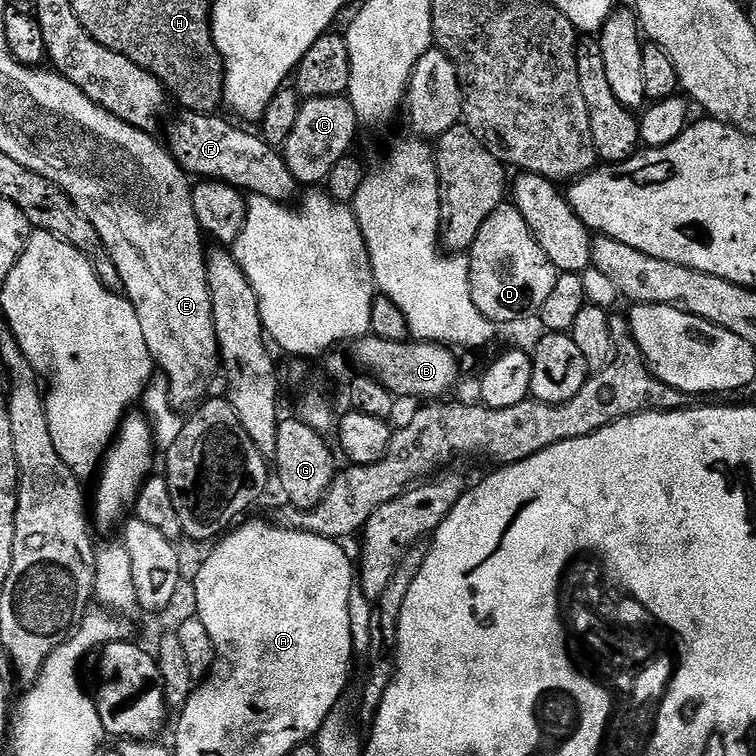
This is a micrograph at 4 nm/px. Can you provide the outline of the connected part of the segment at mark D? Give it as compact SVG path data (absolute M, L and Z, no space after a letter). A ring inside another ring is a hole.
M508 202L482 222L482 230L474 238L467 261L474 306L497 326L528 320L531 316L533 319L542 310L542 302L554 291L558 275L542 246L538 246L530 226L526 226L526 218Z

